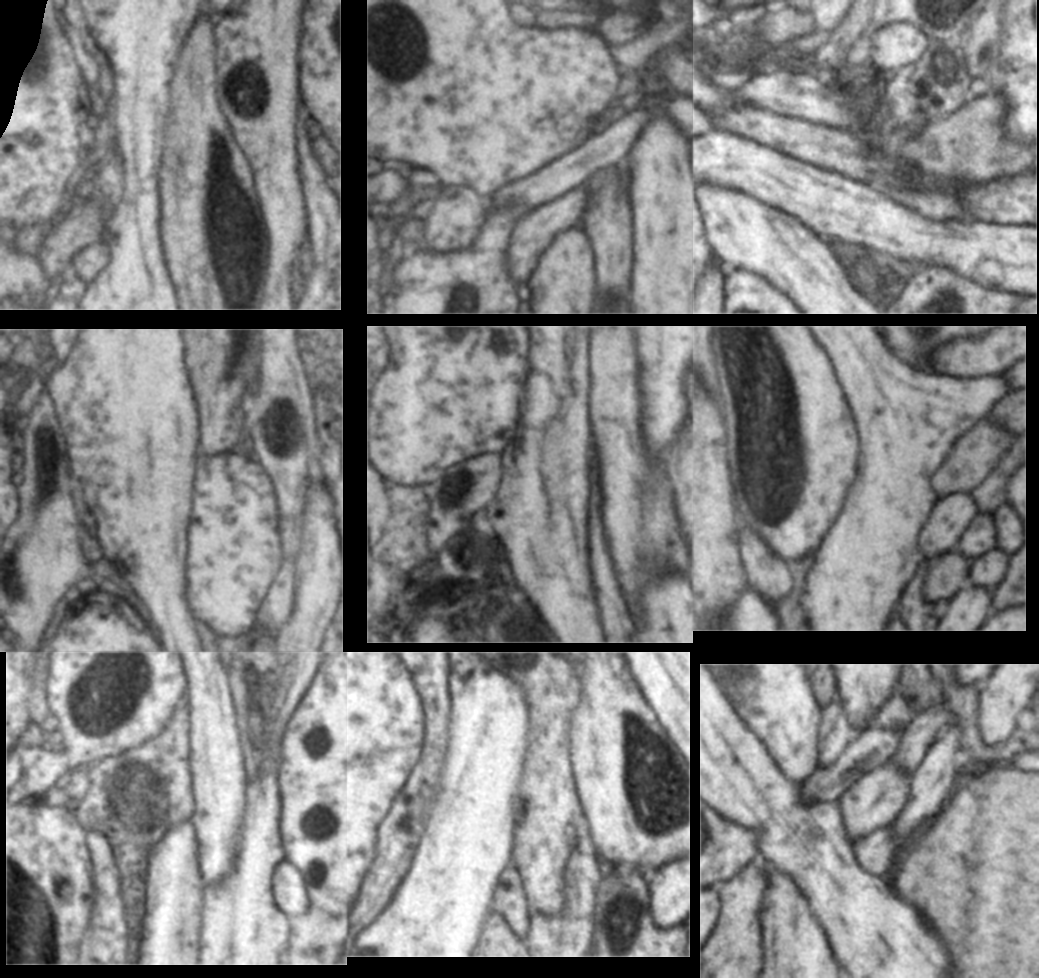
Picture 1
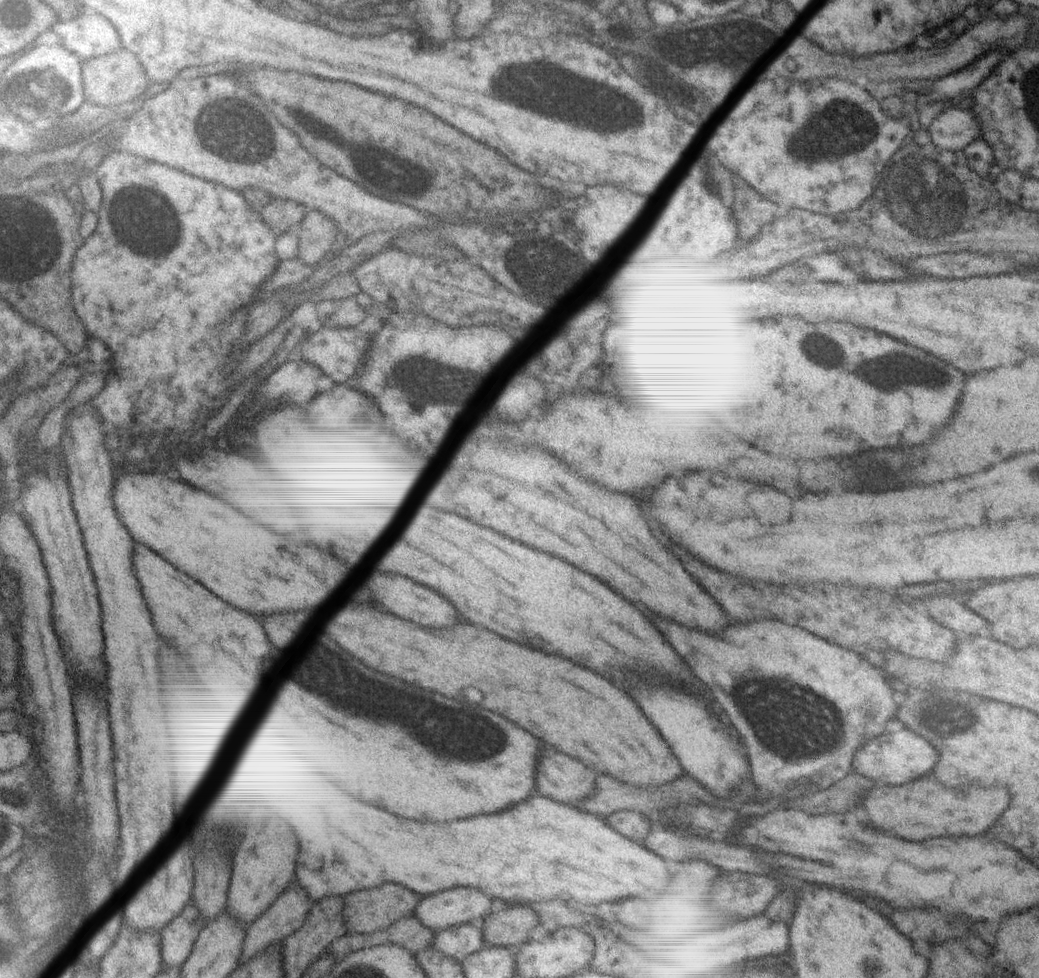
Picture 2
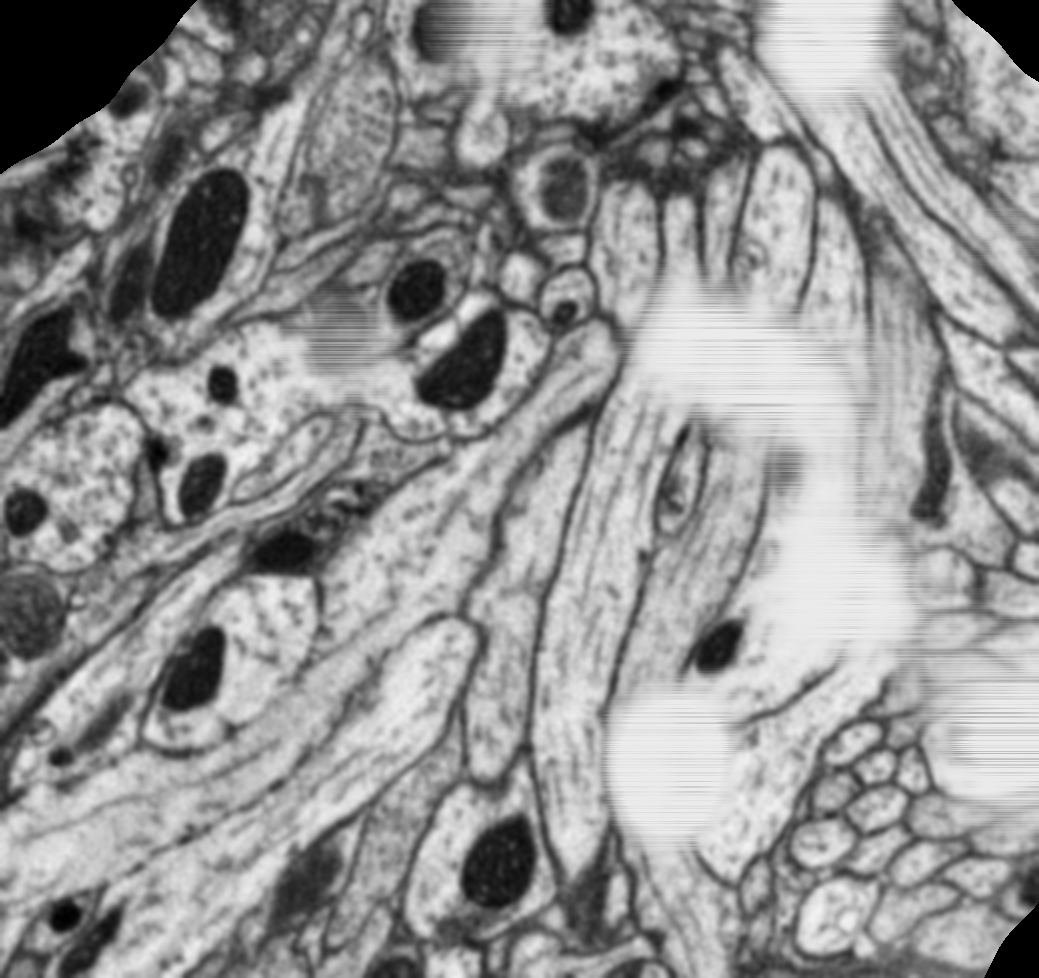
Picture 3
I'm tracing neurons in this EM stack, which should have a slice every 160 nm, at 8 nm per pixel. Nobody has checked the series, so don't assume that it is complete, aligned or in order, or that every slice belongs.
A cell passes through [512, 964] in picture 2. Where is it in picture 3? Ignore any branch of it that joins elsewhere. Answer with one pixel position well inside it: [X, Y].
[877, 808]

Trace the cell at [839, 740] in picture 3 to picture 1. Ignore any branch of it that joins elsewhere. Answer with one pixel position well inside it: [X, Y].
[948, 520]

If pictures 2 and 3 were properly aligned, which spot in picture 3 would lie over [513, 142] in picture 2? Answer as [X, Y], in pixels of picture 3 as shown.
[267, 235]

